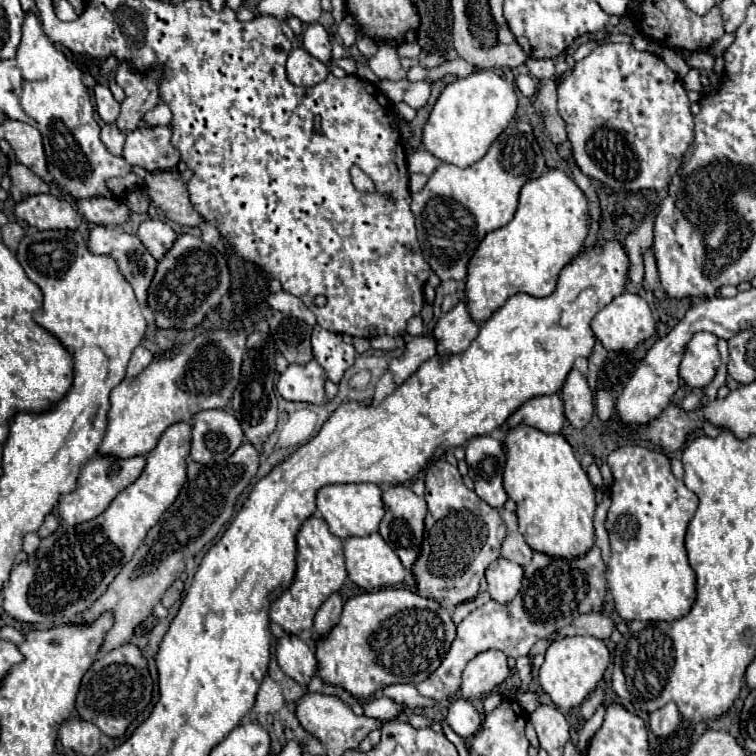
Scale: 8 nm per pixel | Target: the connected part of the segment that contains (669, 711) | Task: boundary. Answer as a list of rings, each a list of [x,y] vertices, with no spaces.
[[[667,703],[665,707],[661,707],[649,715],[649,727],[657,737],[671,735],[677,729],[679,721],[681,721],[681,717],[679,717],[679,709],[675,703]]]

